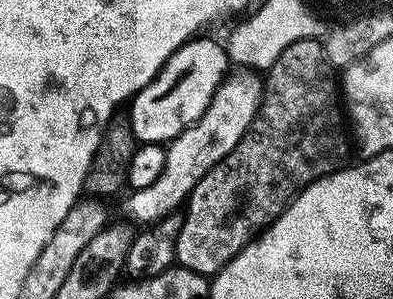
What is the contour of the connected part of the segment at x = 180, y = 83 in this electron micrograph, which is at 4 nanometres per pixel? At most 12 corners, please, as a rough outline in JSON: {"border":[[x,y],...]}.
{"border":[[190,39],[131,99],[141,143],[168,143],[207,111],[226,46]]}

